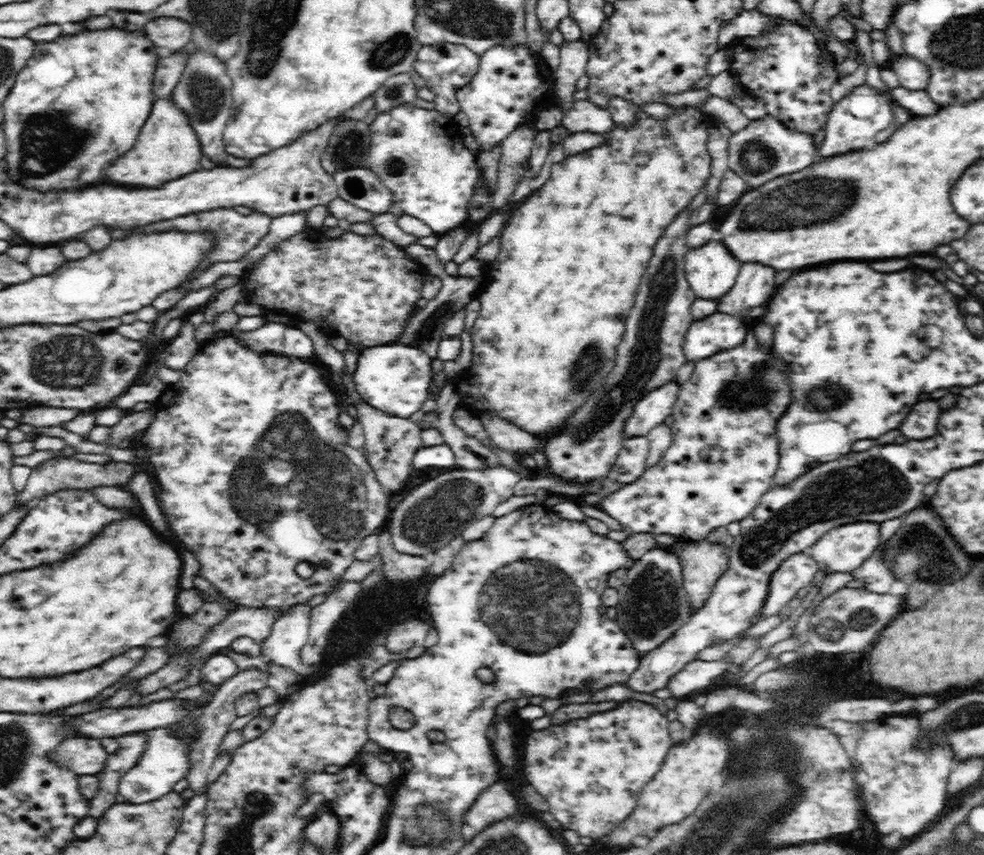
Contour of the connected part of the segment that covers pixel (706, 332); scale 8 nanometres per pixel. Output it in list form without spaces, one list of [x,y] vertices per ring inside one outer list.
[[[712,314],[708,318],[698,319],[690,328],[688,334],[684,336],[682,352],[686,355],[686,360],[694,363],[705,358],[712,357],[714,353],[730,350],[735,346],[740,346],[746,340],[746,326],[740,318],[734,318],[730,314]]]

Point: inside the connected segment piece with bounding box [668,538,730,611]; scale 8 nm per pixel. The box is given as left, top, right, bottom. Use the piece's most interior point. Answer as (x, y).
(703, 563)

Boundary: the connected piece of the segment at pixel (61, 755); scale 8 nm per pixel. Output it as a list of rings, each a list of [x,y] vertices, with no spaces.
[[[72,737],[57,746],[51,754],[51,762],[69,768],[76,774],[95,775],[104,771],[108,755],[100,739]]]

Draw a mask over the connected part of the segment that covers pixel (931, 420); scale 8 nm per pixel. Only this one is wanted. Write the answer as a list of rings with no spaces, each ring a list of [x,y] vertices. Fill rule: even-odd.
[[[934,400],[918,402],[918,406],[910,410],[910,414],[906,416],[906,422],[902,422],[898,430],[910,440],[930,438],[936,434],[938,416],[940,416],[940,408]]]

